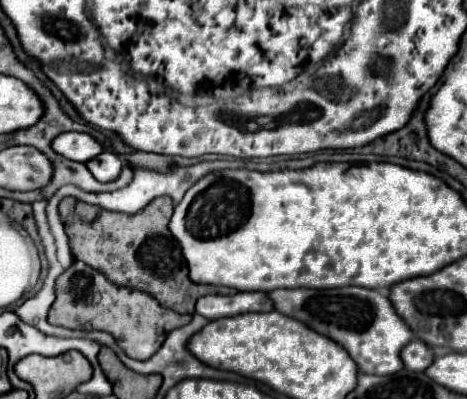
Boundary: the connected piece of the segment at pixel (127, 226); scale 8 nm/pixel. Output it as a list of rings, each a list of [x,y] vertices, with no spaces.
[[[64,198],[58,206],[58,212],[64,222],[64,230],[70,238],[72,256],[76,260],[82,260],[92,268],[102,270],[108,280],[118,286],[150,292],[162,306],[178,314],[194,314],[194,304],[200,296],[228,296],[236,290],[190,282],[182,250],[168,230],[172,208],[174,204],[170,198],[158,198],[152,200],[142,212],[128,216],[120,212],[106,212],[76,198]]]

